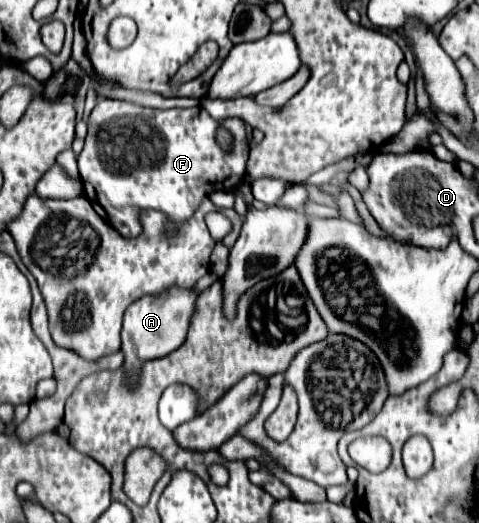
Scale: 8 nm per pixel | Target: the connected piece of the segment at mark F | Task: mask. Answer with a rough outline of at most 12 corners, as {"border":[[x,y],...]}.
{"border":[[99,99],[85,197],[123,237],[245,179],[245,121]]}

